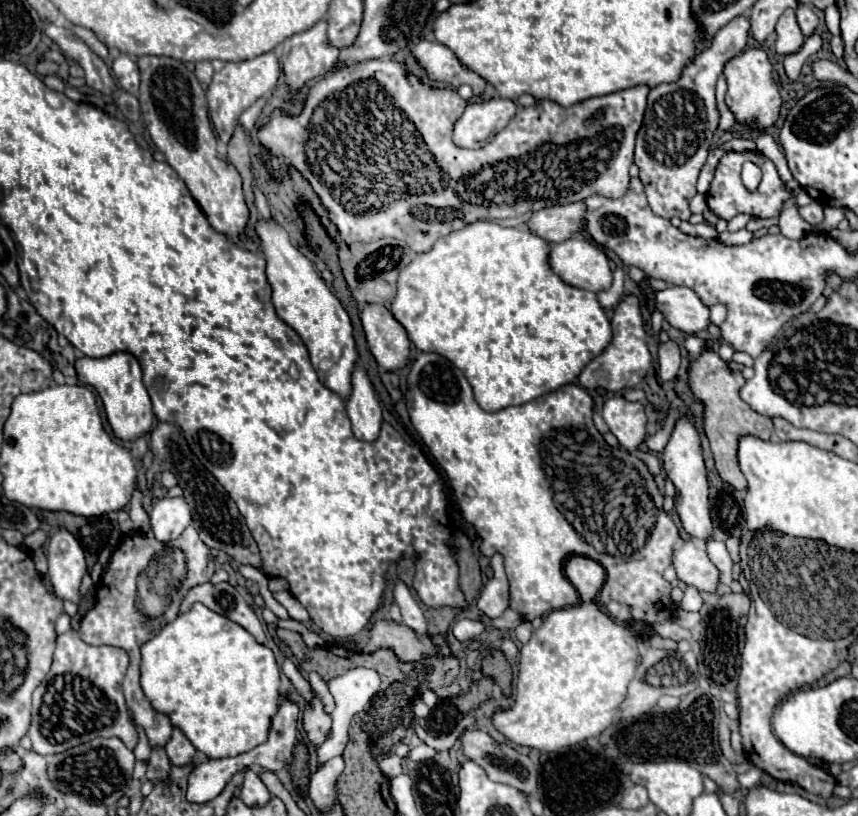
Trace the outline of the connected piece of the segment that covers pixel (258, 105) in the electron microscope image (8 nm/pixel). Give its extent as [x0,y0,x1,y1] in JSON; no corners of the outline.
[240,99,264,133]

